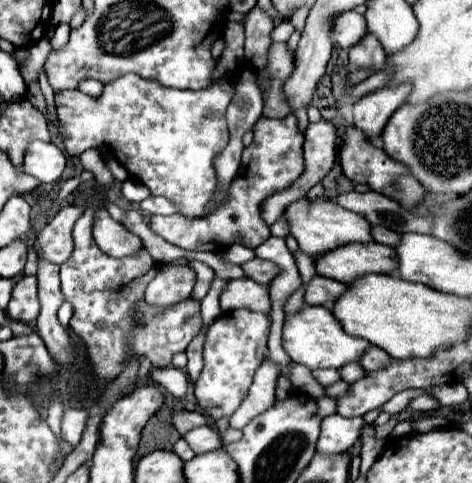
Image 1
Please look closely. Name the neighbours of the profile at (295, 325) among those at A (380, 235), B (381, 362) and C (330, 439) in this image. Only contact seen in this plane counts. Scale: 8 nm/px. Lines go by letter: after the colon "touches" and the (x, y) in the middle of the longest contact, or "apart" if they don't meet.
A: apart
B: touches (365, 353)
C: apart

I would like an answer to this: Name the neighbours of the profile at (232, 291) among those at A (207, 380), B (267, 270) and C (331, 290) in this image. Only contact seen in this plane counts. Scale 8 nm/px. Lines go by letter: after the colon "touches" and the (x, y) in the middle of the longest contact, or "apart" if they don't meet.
A: touches (250, 310)
B: touches (256, 281)
C: apart

